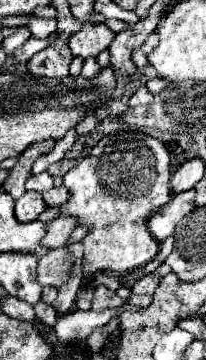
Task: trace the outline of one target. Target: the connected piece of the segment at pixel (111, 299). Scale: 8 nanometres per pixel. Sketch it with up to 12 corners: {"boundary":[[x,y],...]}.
{"boundary":[[98,286],[92,310],[118,308],[126,300],[118,298],[106,286]]}

